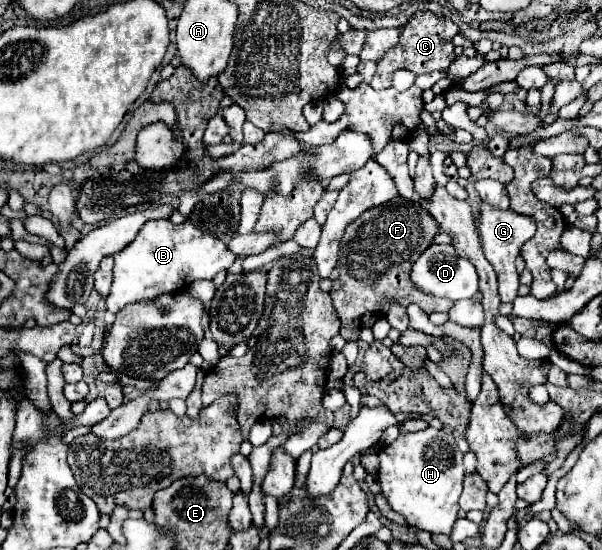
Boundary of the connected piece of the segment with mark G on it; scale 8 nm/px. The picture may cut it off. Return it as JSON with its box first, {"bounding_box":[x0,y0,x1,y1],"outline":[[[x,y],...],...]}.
{"bounding_box":[476,202,536,302],"outline":[[[480,202],[480,218],[476,220],[478,236],[482,242],[484,256],[492,262],[496,274],[498,274],[498,286],[500,286],[500,300],[502,302],[514,302],[518,296],[518,286],[520,286],[520,276],[514,266],[514,258],[518,256],[522,244],[536,234],[536,222],[534,218],[528,218],[524,214],[518,214],[514,210],[500,210],[488,202]]]}

